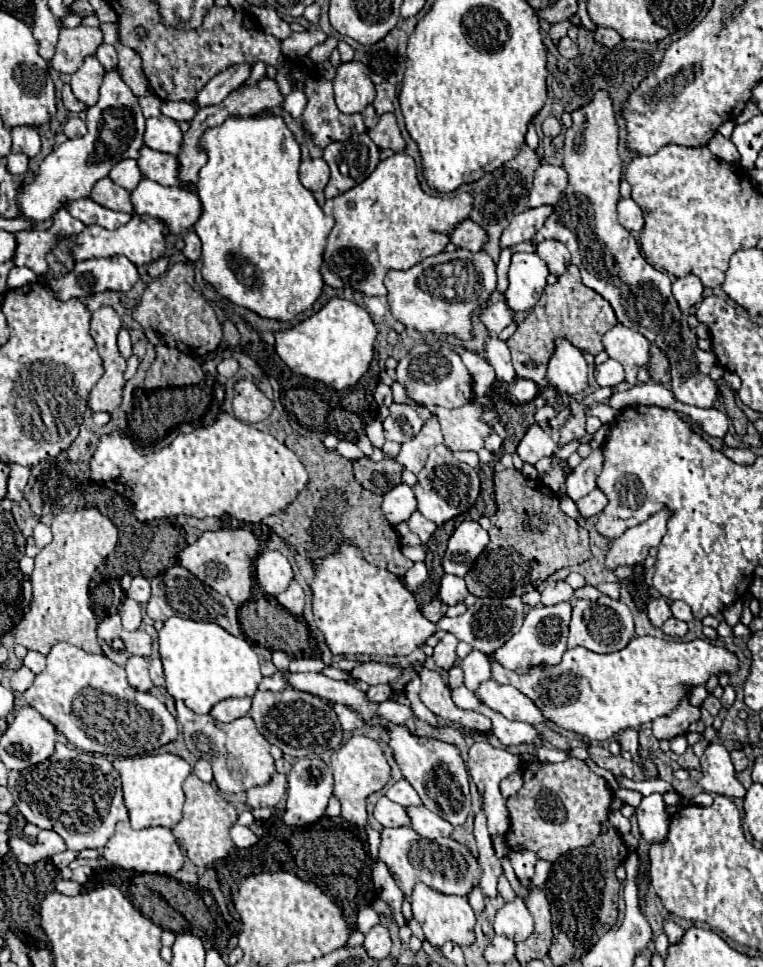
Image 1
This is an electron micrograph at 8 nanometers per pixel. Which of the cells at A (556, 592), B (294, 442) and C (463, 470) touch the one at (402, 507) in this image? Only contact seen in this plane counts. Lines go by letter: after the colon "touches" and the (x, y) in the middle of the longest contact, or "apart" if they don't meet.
A: apart
B: touches (383, 513)
C: touches (415, 497)

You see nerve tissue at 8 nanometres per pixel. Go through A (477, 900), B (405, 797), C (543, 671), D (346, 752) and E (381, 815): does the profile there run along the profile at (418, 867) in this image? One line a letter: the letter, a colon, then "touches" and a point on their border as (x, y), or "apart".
A: touches (471, 888)
B: apart
C: apart
D: touches (379, 844)
E: touches (397, 826)

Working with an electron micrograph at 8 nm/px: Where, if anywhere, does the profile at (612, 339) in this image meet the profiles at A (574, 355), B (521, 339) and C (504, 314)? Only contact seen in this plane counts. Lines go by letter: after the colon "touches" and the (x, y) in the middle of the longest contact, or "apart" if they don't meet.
A: apart
B: touches (605, 333)
C: apart

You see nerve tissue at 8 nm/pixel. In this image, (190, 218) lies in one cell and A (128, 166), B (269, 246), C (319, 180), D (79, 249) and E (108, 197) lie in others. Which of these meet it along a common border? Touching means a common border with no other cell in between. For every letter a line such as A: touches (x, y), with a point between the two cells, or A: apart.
A: touches (136, 185)
B: touches (201, 209)
C: apart
D: touches (150, 215)
E: touches (131, 202)

